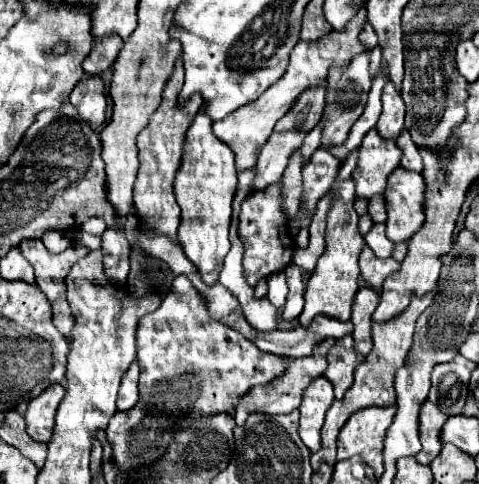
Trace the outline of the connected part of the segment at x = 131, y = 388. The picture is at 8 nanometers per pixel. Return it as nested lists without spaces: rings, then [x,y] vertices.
[[[133,363],[119,387],[119,397],[117,397],[117,409],[119,411],[129,411],[137,405],[139,401],[139,389],[137,389],[137,381],[139,381],[139,365]]]

